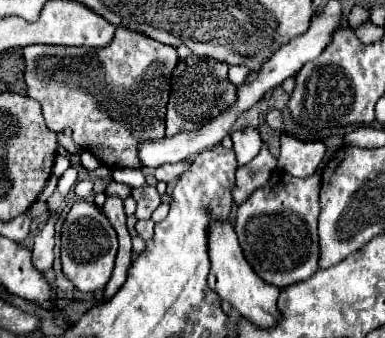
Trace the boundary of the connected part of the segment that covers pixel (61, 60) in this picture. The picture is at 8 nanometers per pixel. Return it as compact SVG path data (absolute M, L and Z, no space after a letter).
M118 27L116 35L112 39L112 43L108 47L102 49L92 49L92 47L52 47L52 45L30 45L24 47L24 59L26 59L26 71L24 71L24 81L26 81L26 89L28 89L28 97L32 97L34 101L38 101L42 105L42 115L46 121L46 127L54 133L60 133L62 127L70 127L72 129L72 139L76 141L76 145L80 145L82 149L90 151L102 165L106 165L108 169L136 169L142 171L144 167L140 167L140 157L136 151L136 145L140 145L140 139L164 139L164 115L166 115L166 105L168 105L168 93L170 93L170 77L172 71L178 63L178 53L174 47L164 45L160 41L150 39L148 35L130 31L126 27Z

